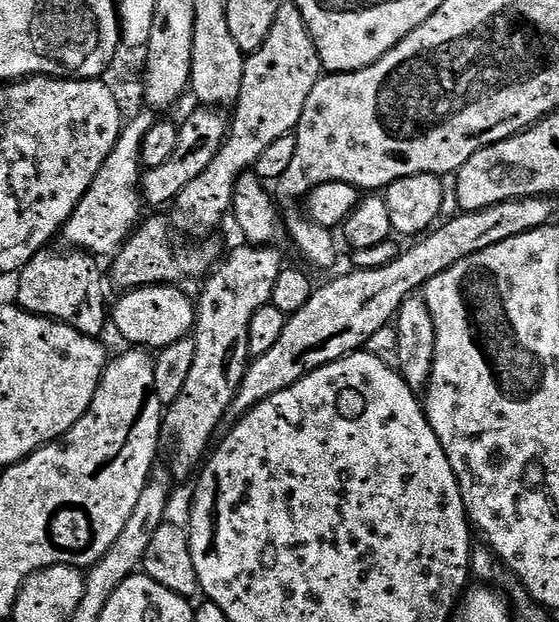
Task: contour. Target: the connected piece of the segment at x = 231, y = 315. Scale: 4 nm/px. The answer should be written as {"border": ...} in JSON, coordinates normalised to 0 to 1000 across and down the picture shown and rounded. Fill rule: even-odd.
{"border":[[[431,397],[415,400],[411,413],[406,418],[403,413],[367,445],[361,477],[351,482],[351,519],[343,535],[351,582],[343,582],[336,614],[329,614],[322,640],[315,640],[315,646],[308,646],[293,662],[293,695],[311,712],[301,751],[313,773],[349,764],[385,706],[383,693],[395,685],[397,674],[406,674],[451,577],[444,563],[444,524],[458,498],[483,487],[487,460],[494,460],[494,447],[501,447],[508,429],[496,397]]]}

